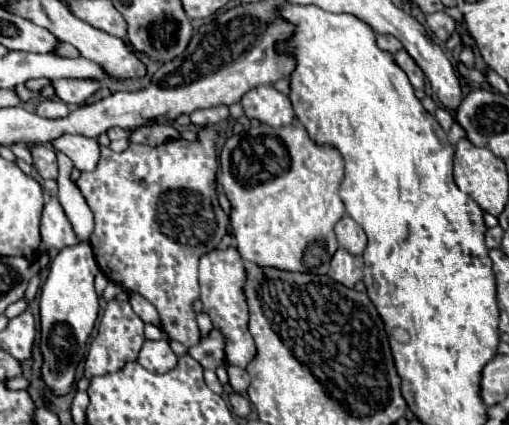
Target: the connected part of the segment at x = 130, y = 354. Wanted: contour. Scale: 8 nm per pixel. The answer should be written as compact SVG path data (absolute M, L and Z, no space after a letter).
M119 300L107 302L103 318L99 322L97 336L91 340L91 346L89 346L89 354L87 354L87 360L85 360L83 376L85 378L93 378L93 376L109 374L109 372L119 372L127 362L137 360L141 344L145 342L143 326L145 326L143 320L133 312L129 302L119 302Z

